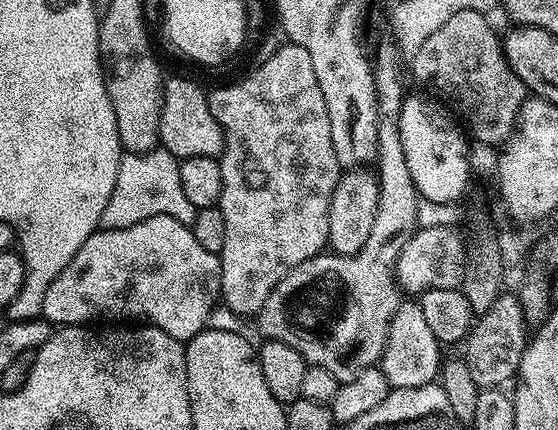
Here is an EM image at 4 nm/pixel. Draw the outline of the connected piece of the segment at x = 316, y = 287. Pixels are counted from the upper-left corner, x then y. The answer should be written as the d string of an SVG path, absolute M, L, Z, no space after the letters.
M387 40L377 43L376 57L374 53L374 64L372 66L374 87L376 88L376 98L378 99L378 115L380 116L378 119L378 147L376 148L376 159L374 162L376 181L380 184L380 190L378 191L380 206L376 212L374 227L370 227L370 239L366 239L366 243L362 243L362 247L351 257L347 257L341 253L325 251L318 254L314 259L306 259L306 263L298 263L298 267L294 267L294 271L290 271L290 275L286 275L286 279L282 279L282 283L278 283L278 287L274 287L274 291L270 291L270 299L266 299L266 303L261 307L258 314L260 329L265 333L263 336L267 340L286 343L286 347L294 347L294 351L298 351L298 355L302 355L309 365L326 367L326 371L330 371L330 375L334 375L334 379L338 379L340 382L354 379L354 375L358 371L373 368L379 362L382 351L386 347L386 335L390 331L390 319L394 319L394 311L400 306L402 300L402 290L396 283L396 260L402 251L402 247L418 228L416 212L419 211L420 205L422 206L420 192L414 187L414 179L410 179L410 167L406 164L406 155L402 151L402 135L398 131L398 115L402 111L402 103L406 96L406 90L404 90L404 73L400 70L400 60L402 60L402 57L396 48L395 40Z

